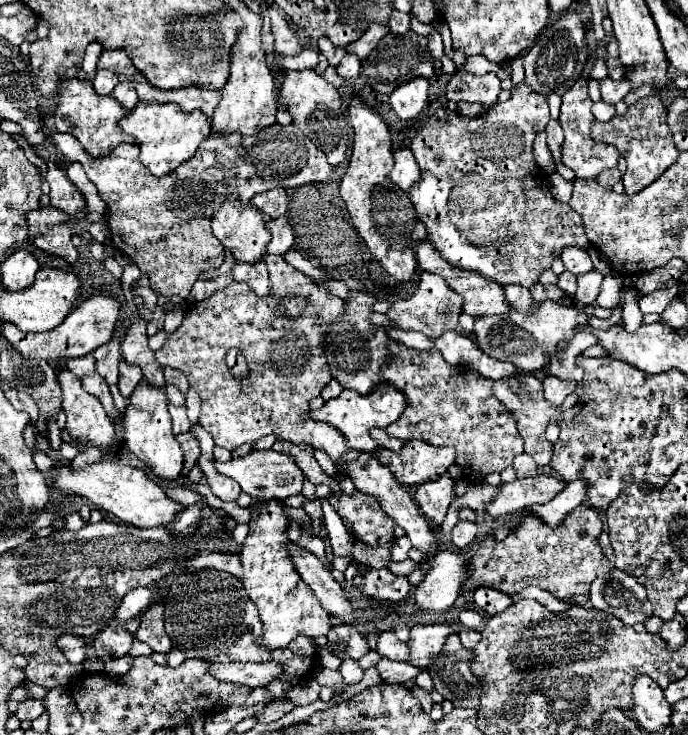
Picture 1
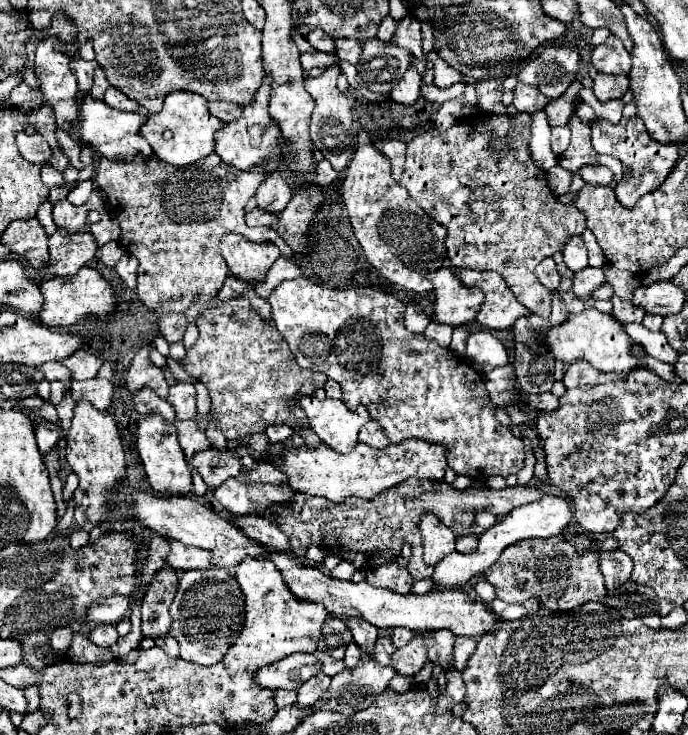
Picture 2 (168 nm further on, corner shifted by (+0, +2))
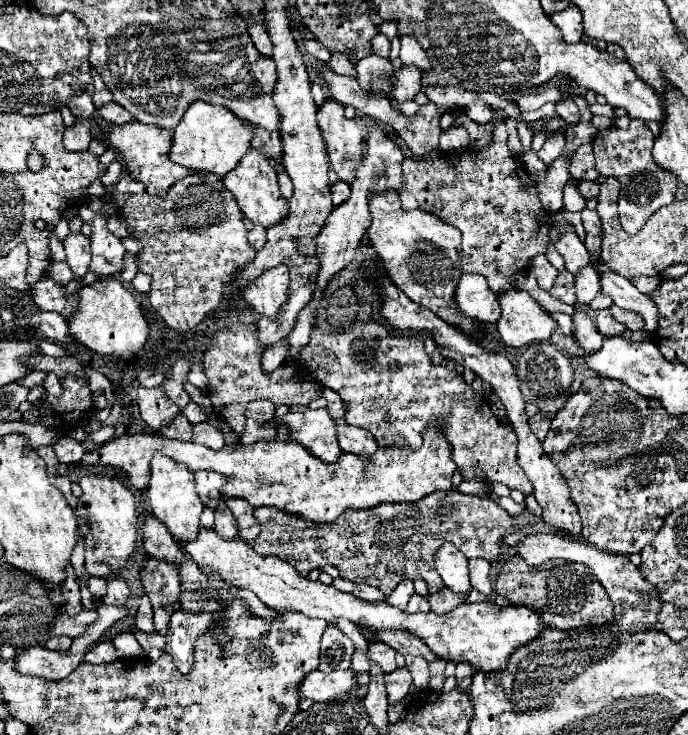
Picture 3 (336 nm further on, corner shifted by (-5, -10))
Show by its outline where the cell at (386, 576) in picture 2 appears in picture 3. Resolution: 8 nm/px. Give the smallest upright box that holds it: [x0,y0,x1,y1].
[406,594,430,612]

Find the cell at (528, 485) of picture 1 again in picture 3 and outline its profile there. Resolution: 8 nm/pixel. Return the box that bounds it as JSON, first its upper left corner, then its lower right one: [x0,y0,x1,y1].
[254,490,514,596]

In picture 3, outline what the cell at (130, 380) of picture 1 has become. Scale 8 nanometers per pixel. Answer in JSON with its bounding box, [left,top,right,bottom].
[160,414,192,442]

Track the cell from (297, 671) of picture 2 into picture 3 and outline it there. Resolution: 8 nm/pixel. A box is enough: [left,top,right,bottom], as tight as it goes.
[298,670,356,702]

